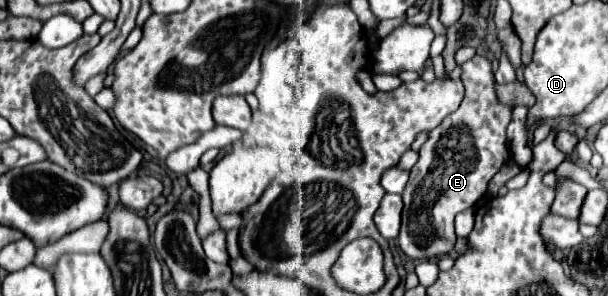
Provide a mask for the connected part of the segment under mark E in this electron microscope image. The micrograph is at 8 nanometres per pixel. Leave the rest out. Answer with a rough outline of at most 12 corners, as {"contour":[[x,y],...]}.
{"contour":[[492,62],[460,68],[402,192],[408,258],[456,244],[454,216],[510,158]]}

